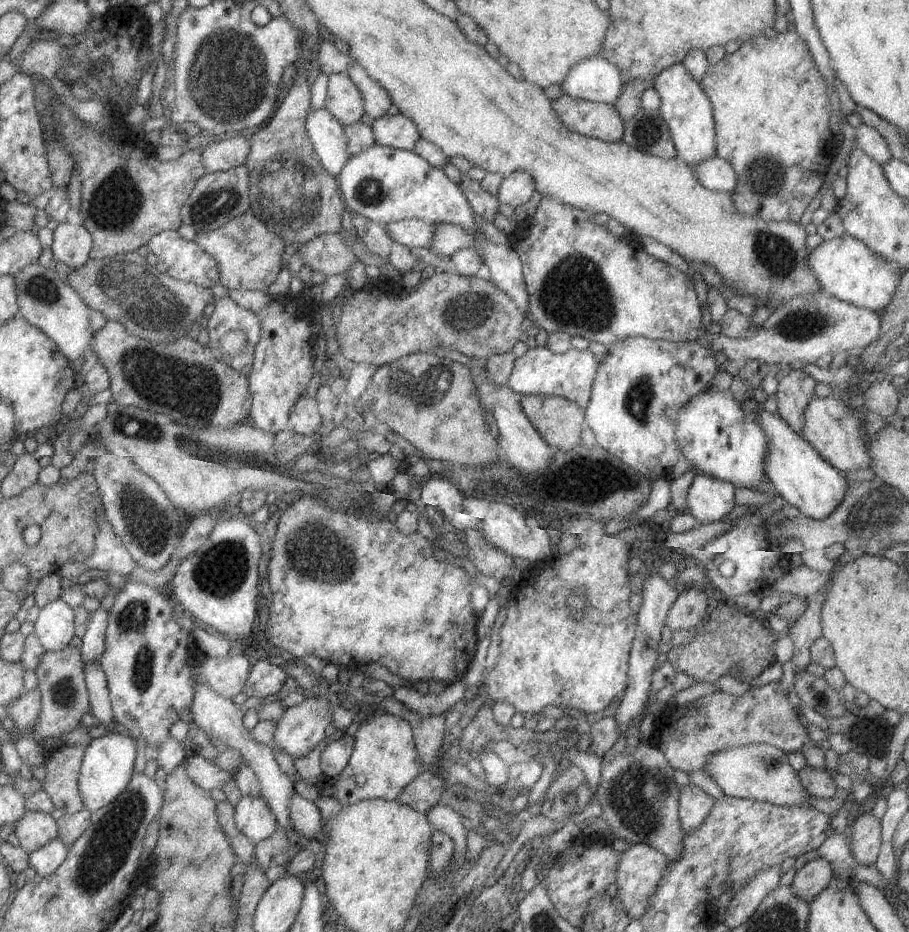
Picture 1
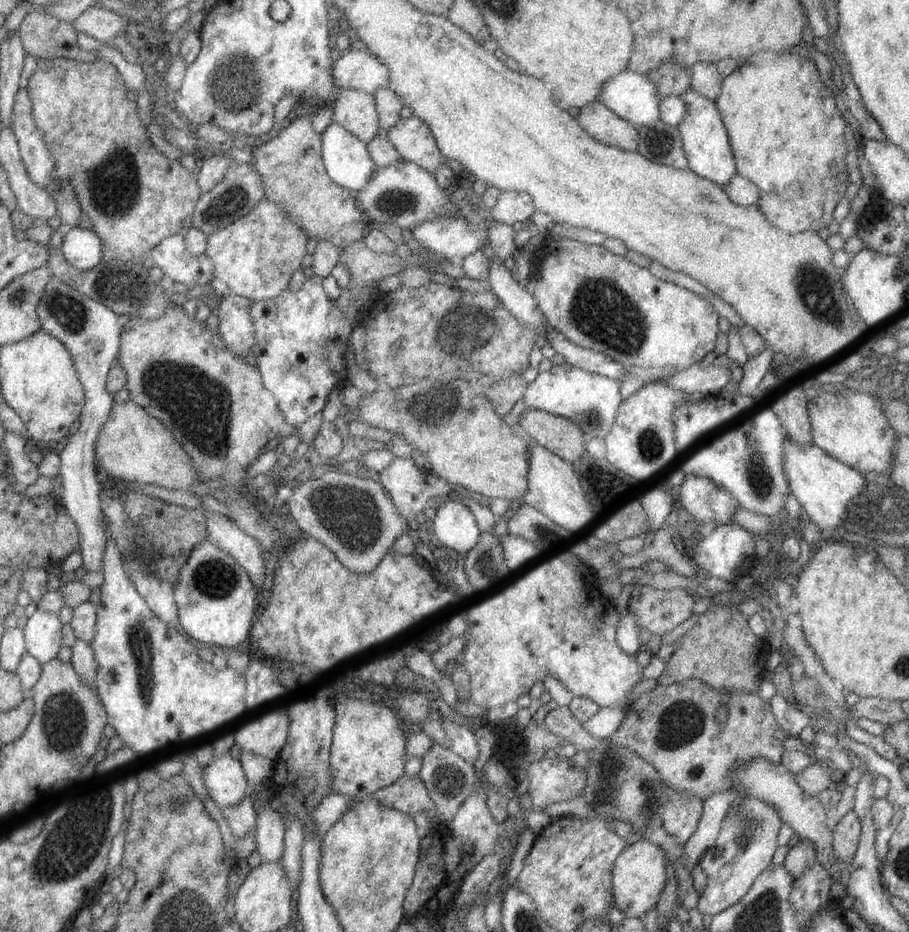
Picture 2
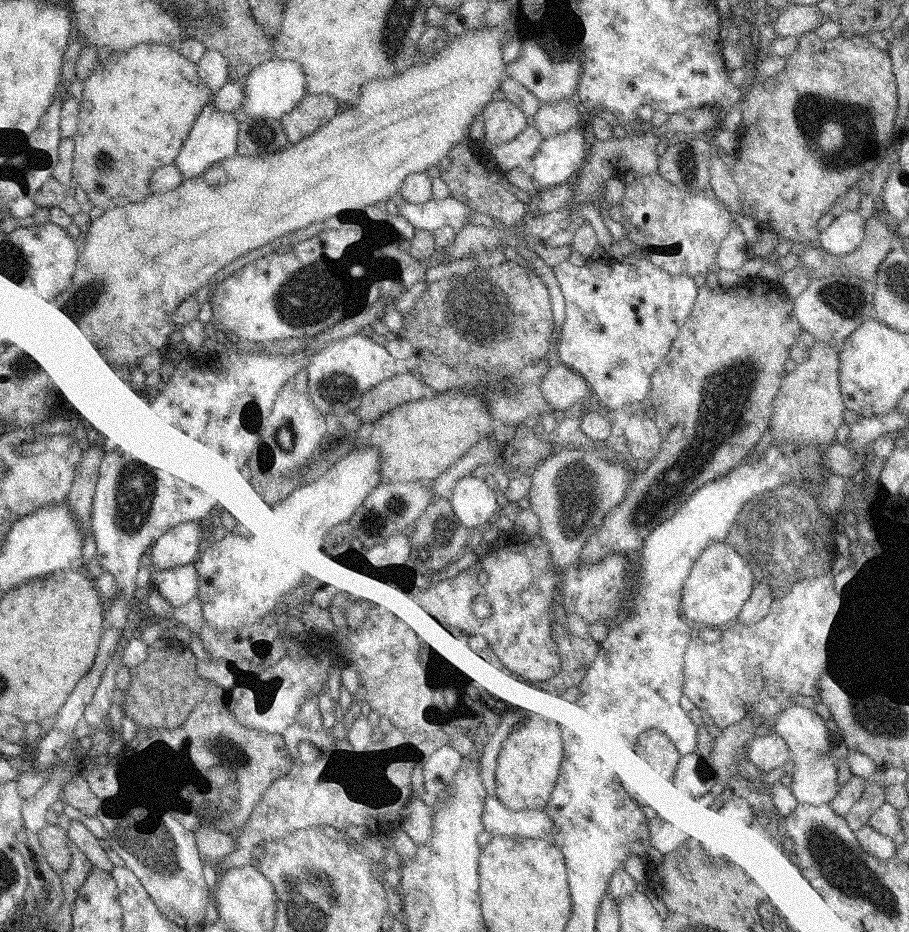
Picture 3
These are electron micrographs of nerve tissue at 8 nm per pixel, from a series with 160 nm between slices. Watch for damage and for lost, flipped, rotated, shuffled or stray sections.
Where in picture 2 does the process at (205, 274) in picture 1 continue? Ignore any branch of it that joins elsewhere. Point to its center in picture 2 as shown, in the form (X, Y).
(170, 256)

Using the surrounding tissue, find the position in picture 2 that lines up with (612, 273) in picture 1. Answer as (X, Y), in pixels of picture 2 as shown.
(629, 286)

